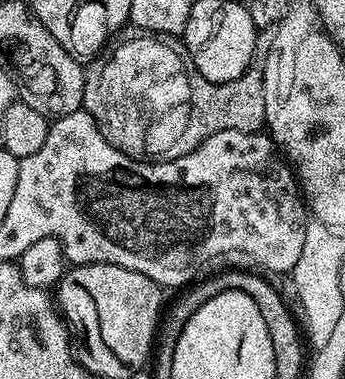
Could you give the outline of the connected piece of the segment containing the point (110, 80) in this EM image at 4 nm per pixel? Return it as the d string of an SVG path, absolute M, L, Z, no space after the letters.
M157 34L134 35L138 36L115 39L109 47L89 61L85 69L82 108L93 118L100 134L104 134L104 138L113 148L131 156L133 160L153 162L188 154L212 134L220 134L224 130L263 131L266 115L261 67L247 68L244 74L240 74L240 78L232 78L232 82L208 82L208 78L195 70L192 58L186 51L178 49L177 52L170 48L171 41L167 37Z

